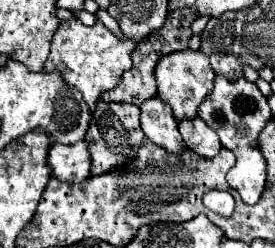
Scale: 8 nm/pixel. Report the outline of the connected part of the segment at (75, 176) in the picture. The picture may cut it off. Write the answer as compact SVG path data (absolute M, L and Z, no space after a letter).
M80 141L76 145L54 143L48 153L50 177L64 183L80 183L90 175L90 159L86 151L86 143Z

